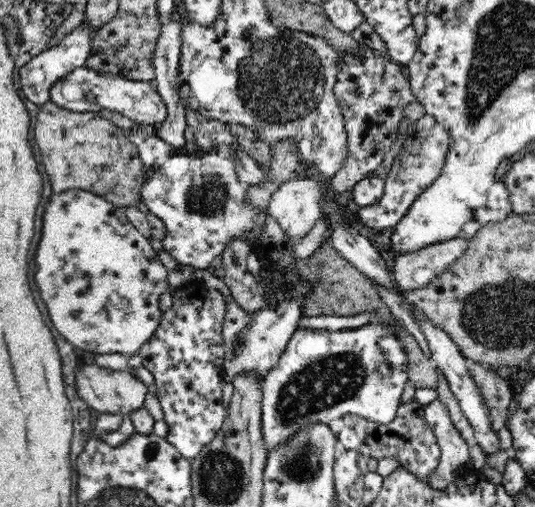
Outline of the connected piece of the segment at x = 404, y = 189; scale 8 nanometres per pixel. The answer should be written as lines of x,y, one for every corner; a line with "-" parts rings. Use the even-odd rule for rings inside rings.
438,122
430,130
415,131
407,136
385,179
382,200
358,214
362,225
379,232
397,226
413,206
416,198
420,197
420,194
440,176
449,148
450,133

